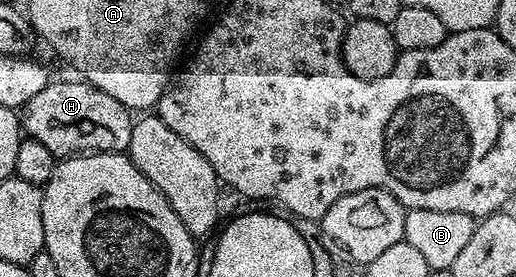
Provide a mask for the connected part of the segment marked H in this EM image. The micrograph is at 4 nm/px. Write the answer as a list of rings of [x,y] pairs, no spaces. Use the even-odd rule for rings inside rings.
[[[74,80],[75,82],[55,82],[48,81],[45,88],[41,88],[41,92],[37,92],[37,96],[33,96],[33,100],[29,100],[27,105],[21,110],[21,130],[26,137],[37,140],[37,144],[45,144],[45,148],[49,148],[49,152],[53,152],[56,159],[62,160],[71,157],[72,154],[117,154],[126,151],[129,144],[129,136],[131,135],[131,123],[133,121],[132,111],[121,105],[117,100],[113,100],[113,96],[109,96],[109,92],[101,92],[101,88],[92,86],[91,83],[82,80]]]

